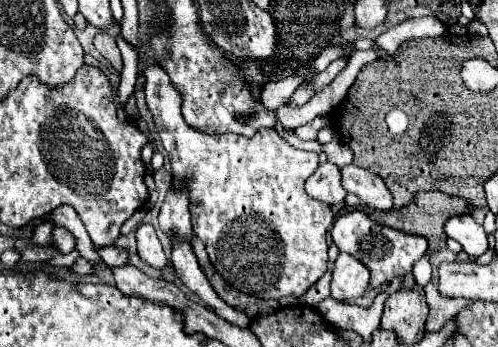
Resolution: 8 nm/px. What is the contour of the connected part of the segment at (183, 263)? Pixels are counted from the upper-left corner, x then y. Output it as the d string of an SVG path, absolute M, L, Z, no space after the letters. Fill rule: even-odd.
M173 247L173 269L177 273L177 277L183 281L183 285L195 293L207 307L211 307L221 319L225 319L227 323L245 329L249 325L249 317L245 317L243 311L237 311L233 307L229 307L211 287L211 283L205 279L205 273L201 271L195 253L191 251L191 247Z

